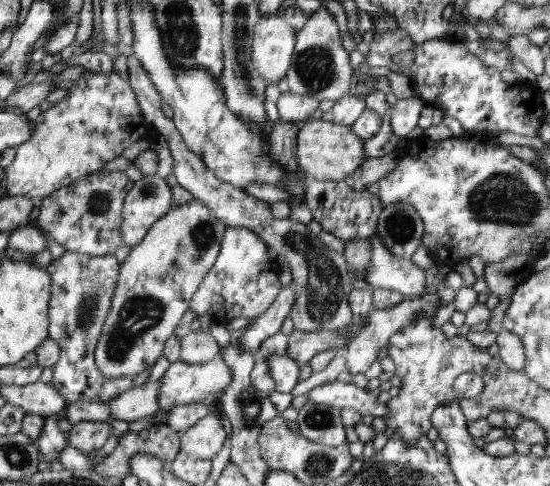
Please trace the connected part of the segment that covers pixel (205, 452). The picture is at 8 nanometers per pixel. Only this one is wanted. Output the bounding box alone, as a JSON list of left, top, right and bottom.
[179,409,227,460]

